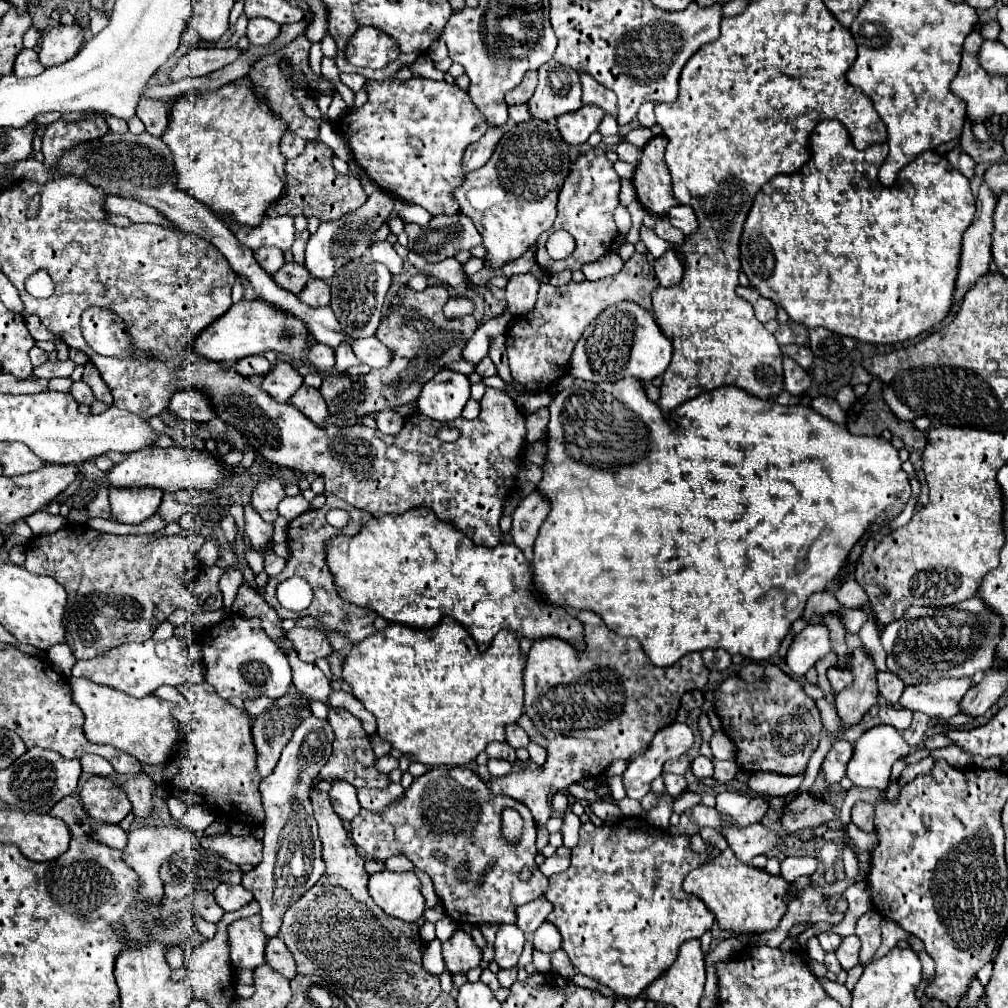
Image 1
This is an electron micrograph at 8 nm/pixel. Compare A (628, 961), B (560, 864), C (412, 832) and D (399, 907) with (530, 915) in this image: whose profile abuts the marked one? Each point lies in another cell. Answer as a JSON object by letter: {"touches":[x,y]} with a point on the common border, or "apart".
{"A":{"touches":[551,904]},"B":"apart","C":{"touches":[525,903]},"D":"apart"}

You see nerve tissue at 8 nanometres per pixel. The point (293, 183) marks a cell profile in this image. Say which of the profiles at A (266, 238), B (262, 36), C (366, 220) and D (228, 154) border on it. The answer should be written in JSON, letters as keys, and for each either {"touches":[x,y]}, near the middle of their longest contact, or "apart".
{"A":{"touches":[280,215]},"B":"apart","C":{"touches":[346,214]},"D":{"touches":[282,190]}}

